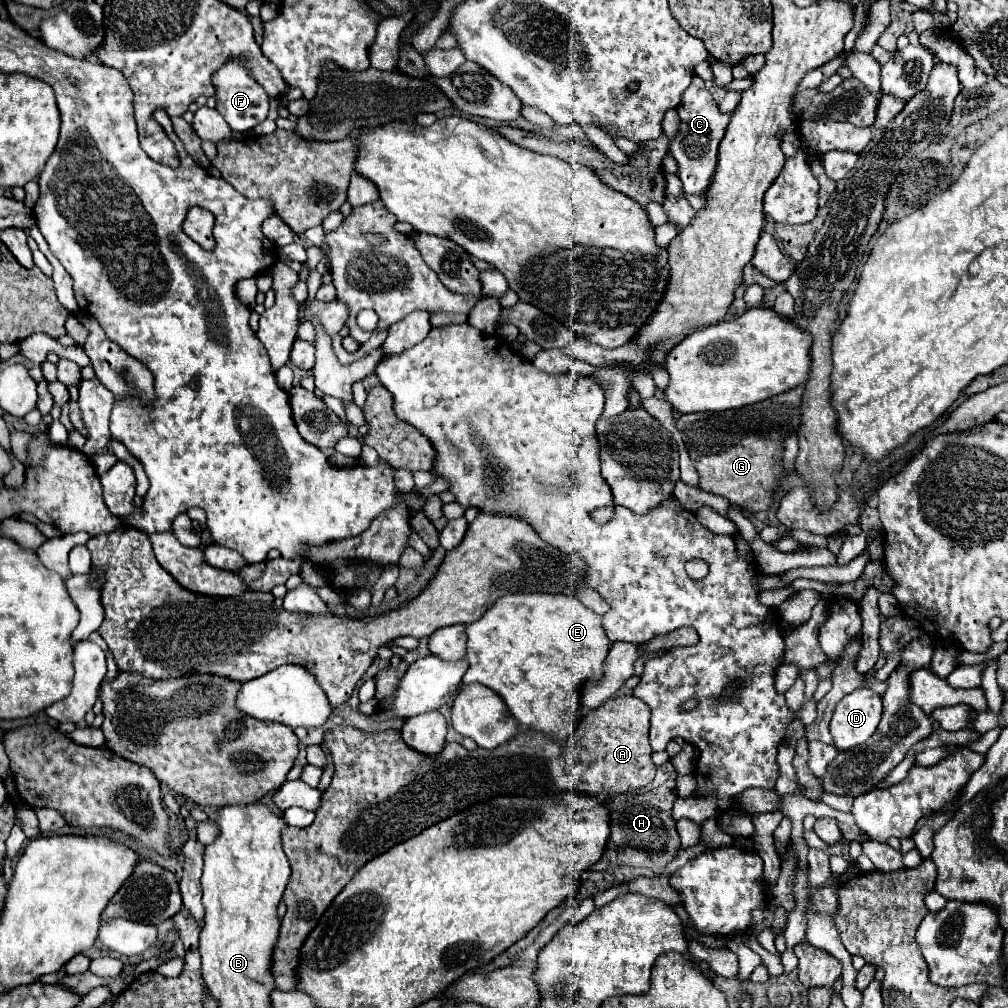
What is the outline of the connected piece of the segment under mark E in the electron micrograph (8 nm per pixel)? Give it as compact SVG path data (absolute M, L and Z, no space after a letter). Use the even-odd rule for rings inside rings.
M509 594L501 596L481 620L467 624L467 654L465 660L469 664L463 684L485 684L493 692L497 692L511 714L533 730L541 730L547 736L565 740L579 718L577 712L577 692L581 684L587 680L599 680L603 674L603 660L609 650L609 640L603 632L601 616L583 606L575 596L567 594Z

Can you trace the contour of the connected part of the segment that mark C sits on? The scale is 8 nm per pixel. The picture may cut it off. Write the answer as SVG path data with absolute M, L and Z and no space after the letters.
M693 76L689 88L683 92L677 112L679 112L679 136L671 140L671 156L679 164L679 178L683 182L683 194L705 196L717 168L717 148L725 136L731 114L723 114L719 110L717 102L713 100L711 92L705 88L699 76Z

